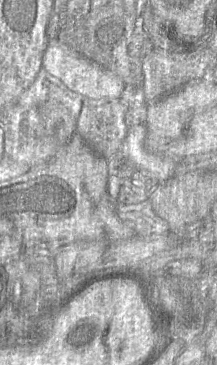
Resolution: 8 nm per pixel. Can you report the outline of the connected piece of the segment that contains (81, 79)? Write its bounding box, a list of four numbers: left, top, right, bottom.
[42,41,125,100]

